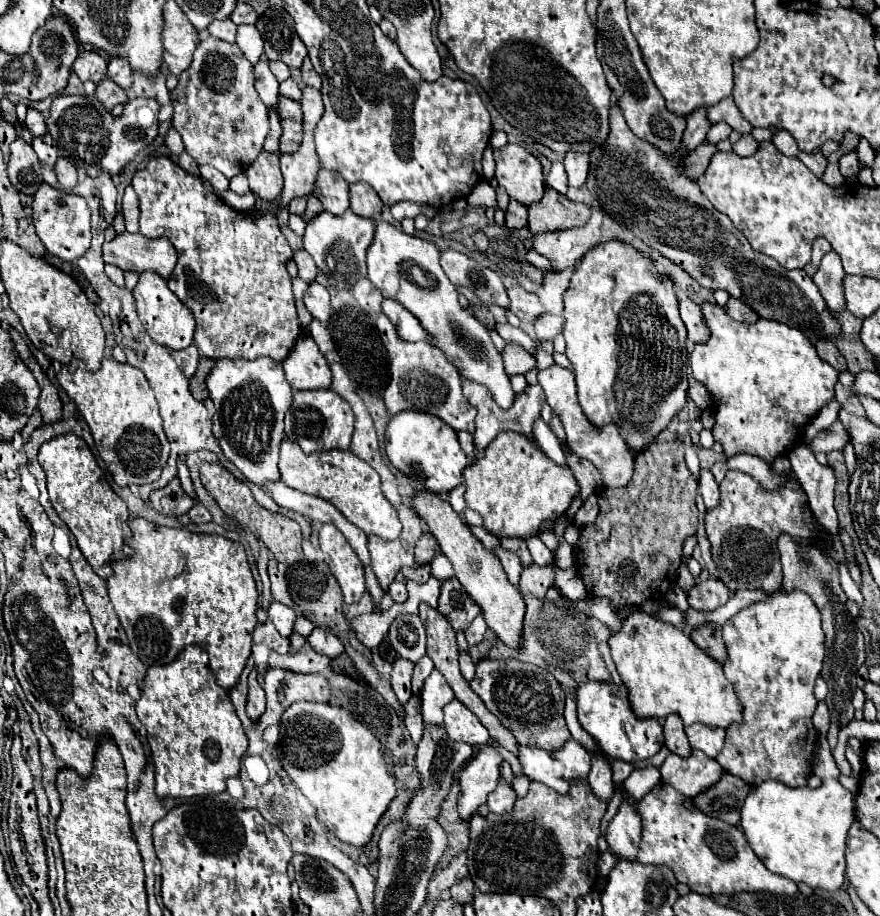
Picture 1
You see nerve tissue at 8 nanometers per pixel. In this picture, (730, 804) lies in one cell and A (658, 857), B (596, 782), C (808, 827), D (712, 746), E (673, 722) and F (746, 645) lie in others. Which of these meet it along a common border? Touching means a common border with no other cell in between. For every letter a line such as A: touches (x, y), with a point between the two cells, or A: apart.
A: touches (711, 815)
B: apart
C: touches (741, 806)
D: apart
E: apart
F: touches (738, 777)

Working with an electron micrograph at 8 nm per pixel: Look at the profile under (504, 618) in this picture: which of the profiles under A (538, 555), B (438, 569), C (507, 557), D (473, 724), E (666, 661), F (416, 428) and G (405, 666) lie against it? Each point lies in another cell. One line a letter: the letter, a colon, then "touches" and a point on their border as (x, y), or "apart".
A: apart
B: touches (450, 562)
C: touches (504, 569)
D: apart
E: apart
F: touches (428, 491)
G: apart

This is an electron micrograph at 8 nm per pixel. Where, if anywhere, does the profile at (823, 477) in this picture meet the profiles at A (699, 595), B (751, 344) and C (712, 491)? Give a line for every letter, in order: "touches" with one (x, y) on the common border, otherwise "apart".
A: apart
B: touches (793, 446)
C: apart

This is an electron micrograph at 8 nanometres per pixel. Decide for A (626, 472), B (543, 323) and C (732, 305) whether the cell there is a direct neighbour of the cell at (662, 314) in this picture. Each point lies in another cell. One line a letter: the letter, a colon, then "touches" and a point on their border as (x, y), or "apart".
A: touches (588, 417)
B: touches (563, 324)
C: apart

